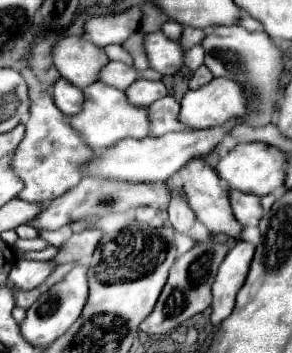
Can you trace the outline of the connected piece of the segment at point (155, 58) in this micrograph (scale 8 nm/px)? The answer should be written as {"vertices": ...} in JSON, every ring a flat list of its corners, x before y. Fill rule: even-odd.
{"vertices":[[161,31,145,35,145,51,153,69,161,75,175,75,185,65,185,49,179,41,171,41]]}

